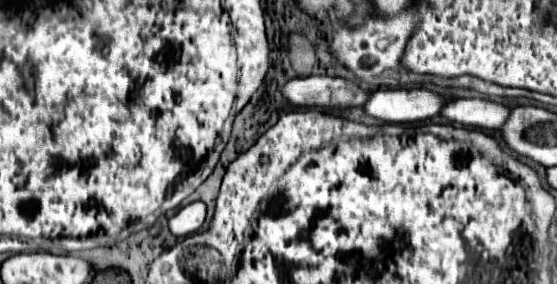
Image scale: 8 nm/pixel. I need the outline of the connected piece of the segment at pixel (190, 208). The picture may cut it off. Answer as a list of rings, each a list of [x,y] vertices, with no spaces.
[[[194,201],[186,207],[182,207],[174,217],[170,217],[168,227],[172,235],[176,237],[186,237],[196,233],[206,219],[206,205],[202,201]]]

